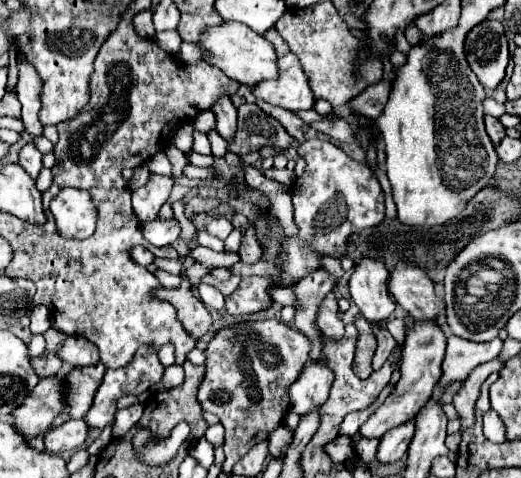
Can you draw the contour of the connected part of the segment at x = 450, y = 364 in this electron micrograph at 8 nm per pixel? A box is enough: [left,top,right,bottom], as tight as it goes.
[439,330,503,390]

